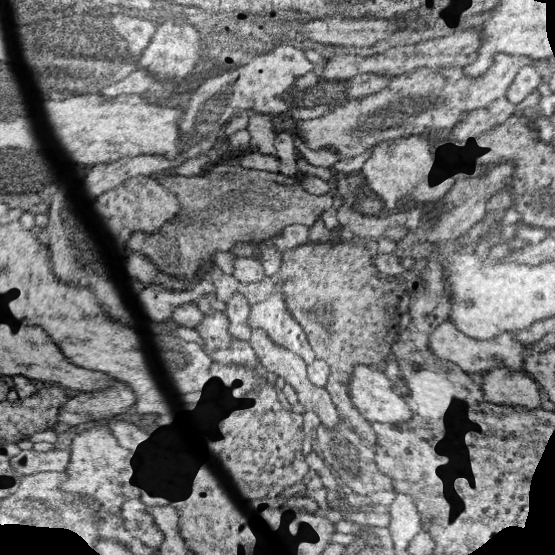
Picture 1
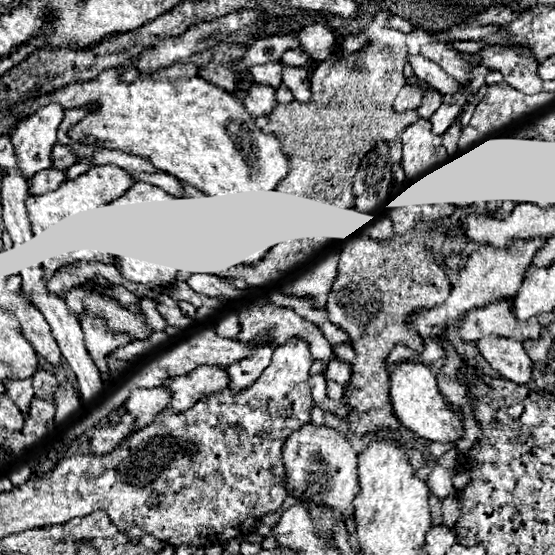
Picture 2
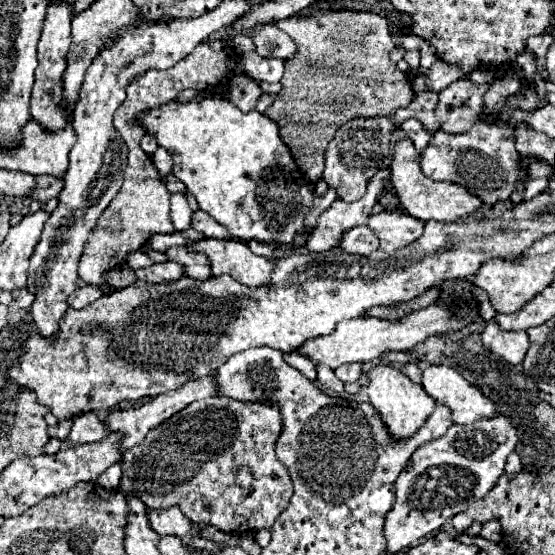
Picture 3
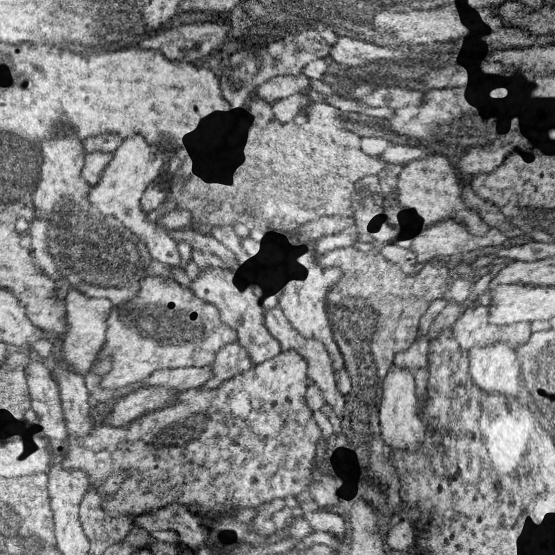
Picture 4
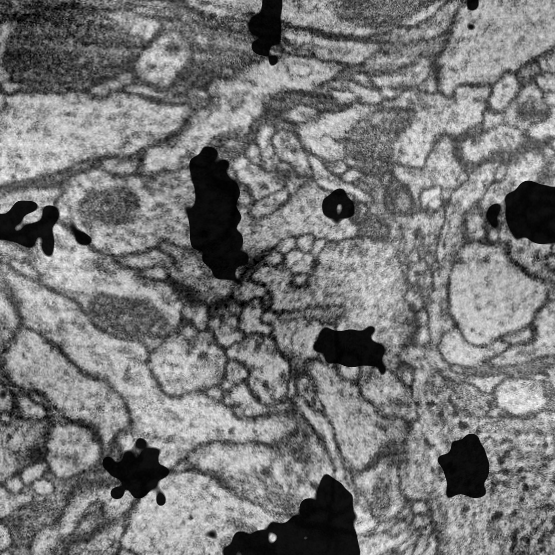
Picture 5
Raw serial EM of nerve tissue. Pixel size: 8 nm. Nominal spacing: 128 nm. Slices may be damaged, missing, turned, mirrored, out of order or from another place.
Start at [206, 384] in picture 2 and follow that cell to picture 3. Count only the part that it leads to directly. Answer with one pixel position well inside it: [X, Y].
[134, 424]

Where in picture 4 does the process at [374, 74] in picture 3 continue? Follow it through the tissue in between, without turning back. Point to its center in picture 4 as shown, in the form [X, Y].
[288, 173]

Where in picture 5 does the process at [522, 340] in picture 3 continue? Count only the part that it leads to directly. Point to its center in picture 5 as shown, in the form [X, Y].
[521, 397]

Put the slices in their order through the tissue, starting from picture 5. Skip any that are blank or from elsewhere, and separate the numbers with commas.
5, 1, 4, 2, 3

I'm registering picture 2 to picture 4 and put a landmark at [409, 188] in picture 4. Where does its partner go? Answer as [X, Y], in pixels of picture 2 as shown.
[408, 157]

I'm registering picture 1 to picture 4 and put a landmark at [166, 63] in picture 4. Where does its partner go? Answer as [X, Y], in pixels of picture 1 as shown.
[135, 99]

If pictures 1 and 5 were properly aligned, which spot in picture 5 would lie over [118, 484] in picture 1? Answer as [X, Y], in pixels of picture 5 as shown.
[102, 528]

